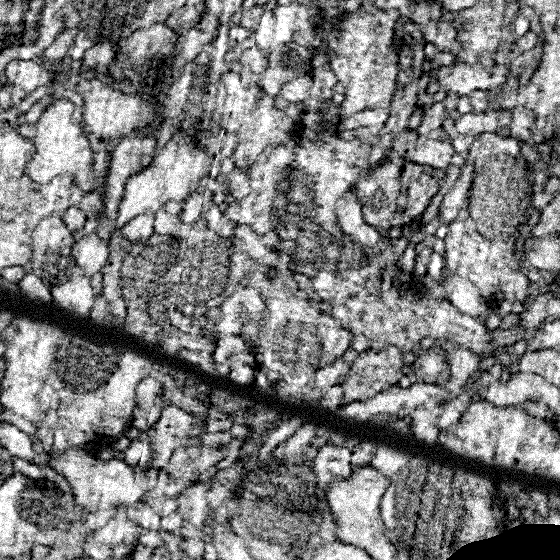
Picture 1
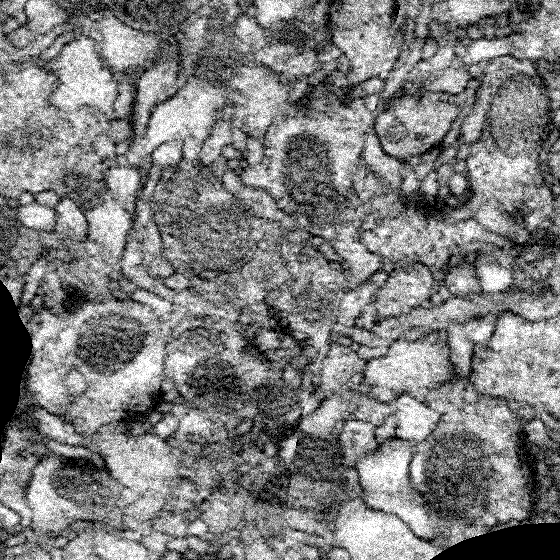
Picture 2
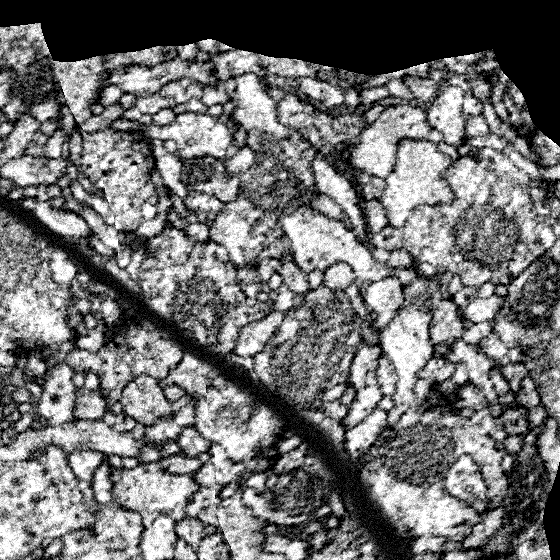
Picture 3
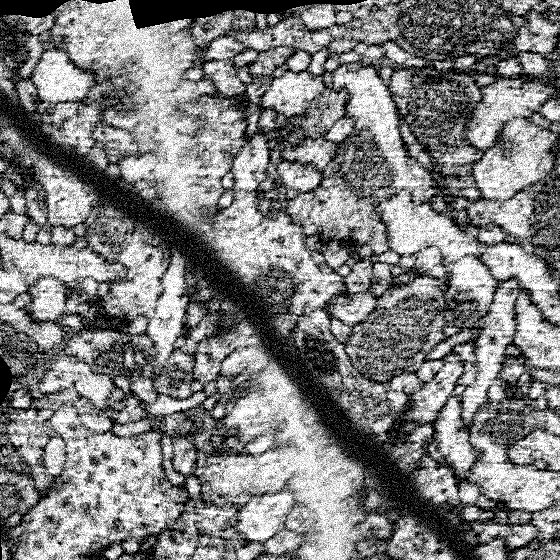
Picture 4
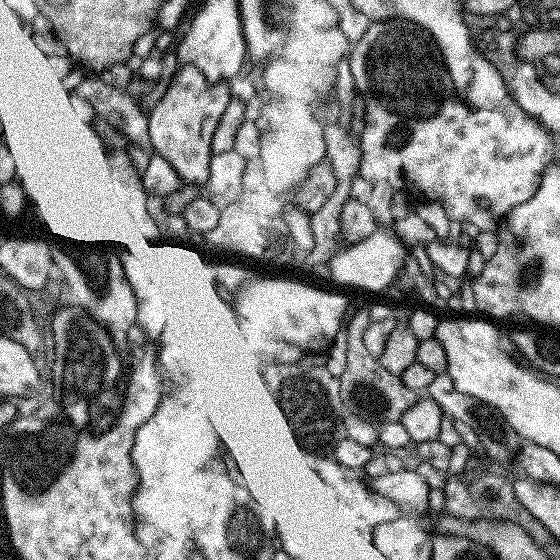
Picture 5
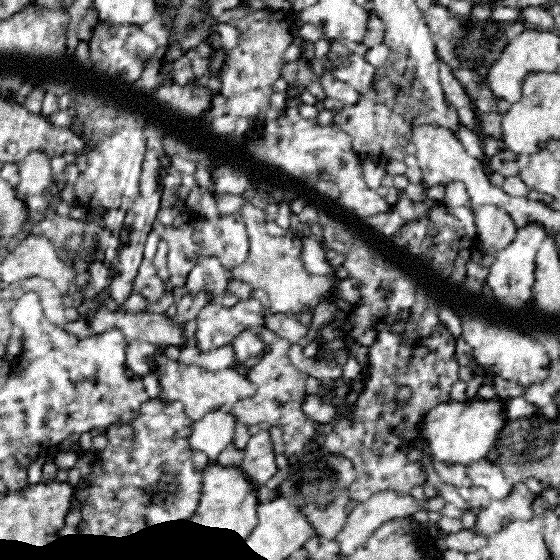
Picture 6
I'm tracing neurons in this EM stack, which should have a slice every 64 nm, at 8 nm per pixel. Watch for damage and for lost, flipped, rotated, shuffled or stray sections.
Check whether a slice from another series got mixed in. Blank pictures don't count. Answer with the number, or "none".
5

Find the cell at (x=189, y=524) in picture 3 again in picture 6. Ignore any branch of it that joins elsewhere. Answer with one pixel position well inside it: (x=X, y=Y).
(x=240, y=435)

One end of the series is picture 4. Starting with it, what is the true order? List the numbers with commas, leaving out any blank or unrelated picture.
4, 6, 3, 2, 1

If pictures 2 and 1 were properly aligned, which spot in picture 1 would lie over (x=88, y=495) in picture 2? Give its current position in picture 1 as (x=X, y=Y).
(x=52, y=520)

